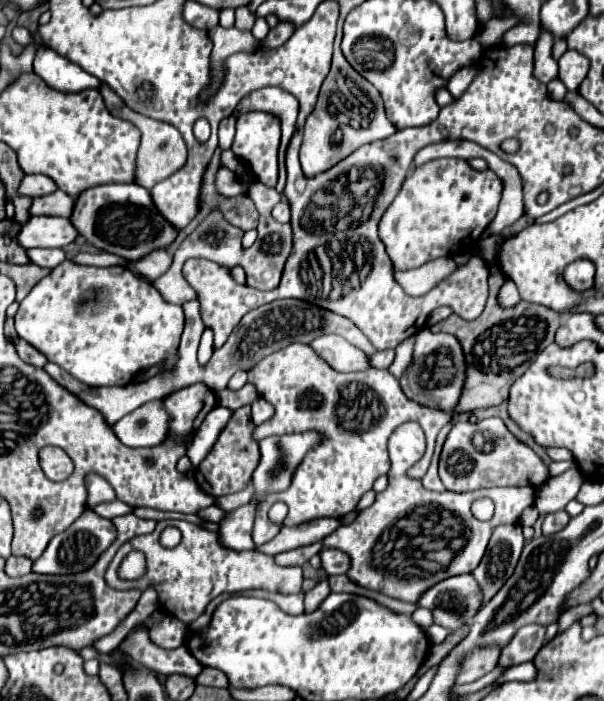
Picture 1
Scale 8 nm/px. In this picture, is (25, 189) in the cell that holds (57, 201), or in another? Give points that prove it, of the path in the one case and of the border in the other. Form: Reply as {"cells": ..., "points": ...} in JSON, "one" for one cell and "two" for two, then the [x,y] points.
{"cells":"two","points":[[33,199],[37,198],[38,196],[47,196],[48,194],[52,194],[52,192],[55,192],[59,189]]}

